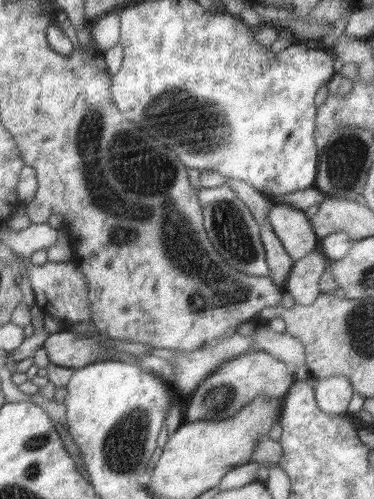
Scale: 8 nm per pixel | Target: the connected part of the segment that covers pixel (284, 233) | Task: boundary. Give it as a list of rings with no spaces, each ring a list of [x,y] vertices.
[[[277,203],[270,211],[270,222],[287,255],[294,261],[319,247],[320,239],[305,212]]]

